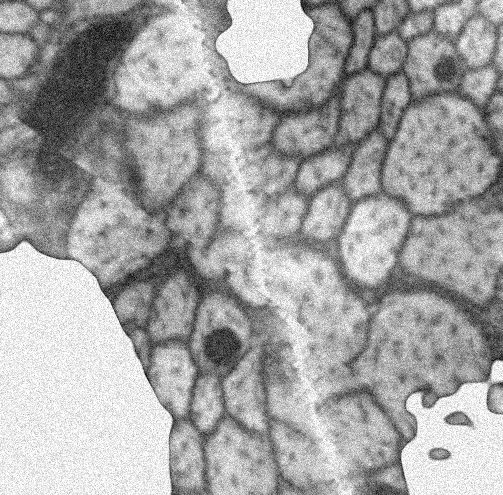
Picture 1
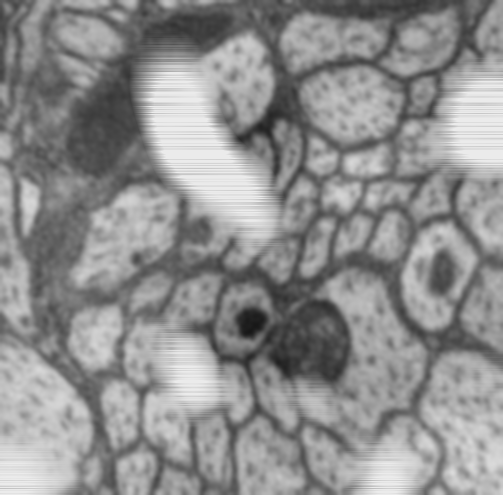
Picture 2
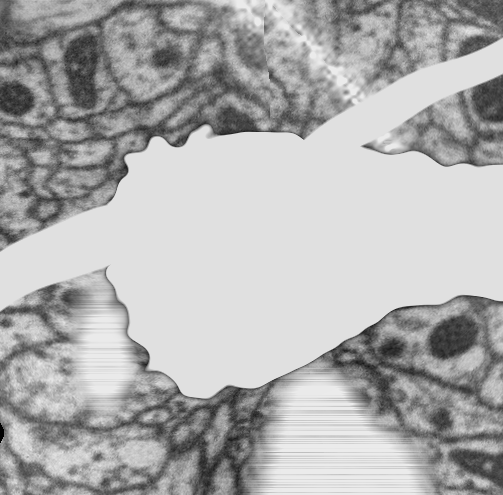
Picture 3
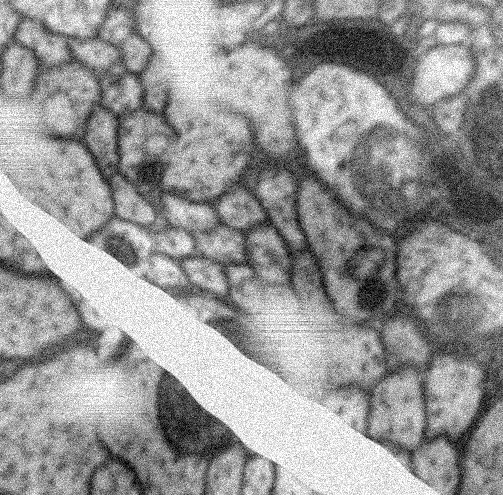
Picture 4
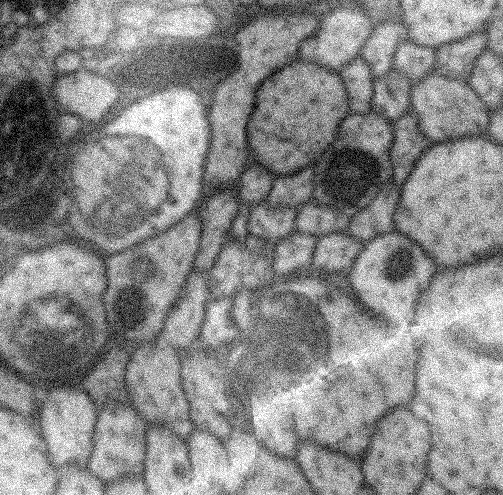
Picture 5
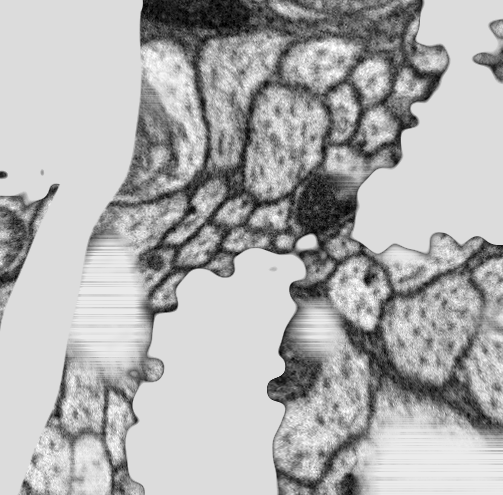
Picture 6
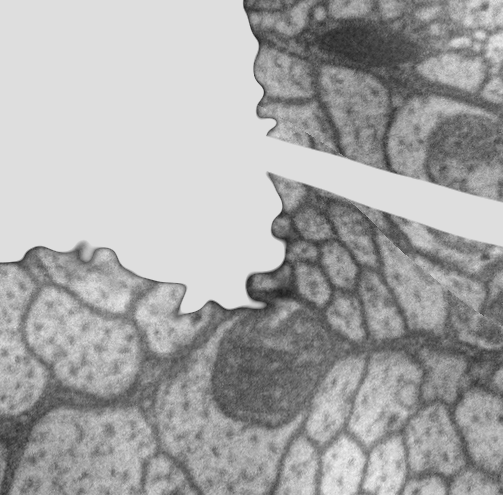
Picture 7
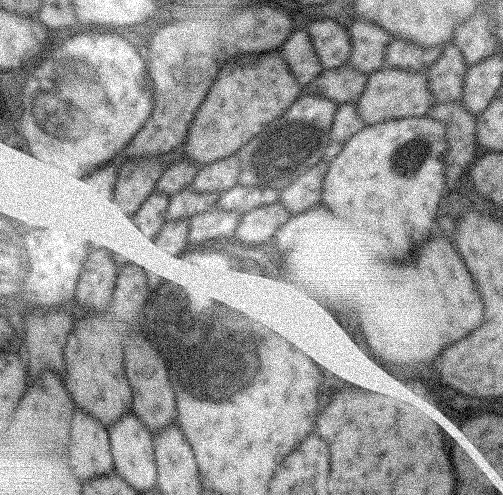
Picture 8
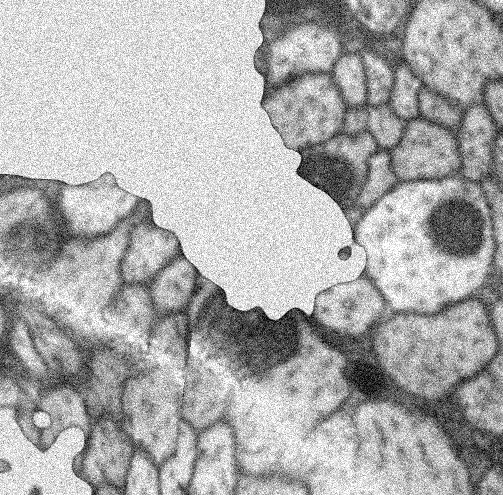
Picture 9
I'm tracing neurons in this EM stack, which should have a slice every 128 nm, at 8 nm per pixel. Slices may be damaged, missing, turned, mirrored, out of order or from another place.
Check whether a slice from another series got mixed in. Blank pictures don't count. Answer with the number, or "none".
3

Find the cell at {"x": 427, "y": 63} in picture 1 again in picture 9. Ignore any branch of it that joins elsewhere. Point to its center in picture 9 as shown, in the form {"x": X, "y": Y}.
{"x": 428, "y": 151}

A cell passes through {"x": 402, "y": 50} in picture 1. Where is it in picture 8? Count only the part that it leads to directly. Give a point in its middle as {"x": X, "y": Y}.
{"x": 345, "y": 86}

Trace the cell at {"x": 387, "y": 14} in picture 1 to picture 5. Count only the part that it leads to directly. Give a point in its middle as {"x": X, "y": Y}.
{"x": 380, "y": 51}

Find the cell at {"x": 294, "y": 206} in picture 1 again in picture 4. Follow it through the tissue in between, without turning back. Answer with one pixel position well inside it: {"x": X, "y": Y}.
{"x": 203, "y": 274}

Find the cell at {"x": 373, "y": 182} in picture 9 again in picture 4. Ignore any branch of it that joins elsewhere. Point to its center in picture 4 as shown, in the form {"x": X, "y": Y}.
{"x": 99, "y": 133}

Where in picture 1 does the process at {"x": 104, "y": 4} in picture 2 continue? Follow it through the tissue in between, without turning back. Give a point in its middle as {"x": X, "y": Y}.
{"x": 14, "y": 18}

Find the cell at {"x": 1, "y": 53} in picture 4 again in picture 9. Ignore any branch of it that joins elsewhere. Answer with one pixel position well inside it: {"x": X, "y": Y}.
{"x": 477, "y": 132}

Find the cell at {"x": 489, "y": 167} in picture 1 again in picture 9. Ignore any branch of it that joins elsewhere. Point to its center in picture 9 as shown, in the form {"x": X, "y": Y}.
{"x": 431, "y": 243}

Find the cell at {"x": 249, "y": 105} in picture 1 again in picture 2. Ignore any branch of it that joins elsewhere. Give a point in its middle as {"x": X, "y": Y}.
{"x": 322, "y": 156}

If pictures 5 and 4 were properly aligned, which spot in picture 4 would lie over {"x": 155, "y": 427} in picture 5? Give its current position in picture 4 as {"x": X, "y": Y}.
{"x": 358, "y": 414}

